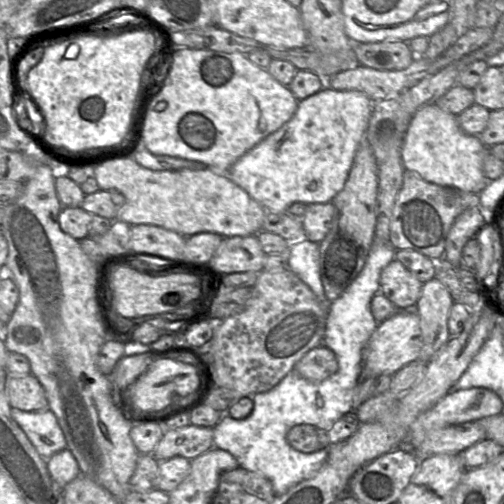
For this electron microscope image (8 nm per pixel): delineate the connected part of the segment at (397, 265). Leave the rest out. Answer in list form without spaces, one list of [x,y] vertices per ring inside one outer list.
[[[396,258],[381,271],[380,292],[399,310],[415,308],[422,285],[423,283]]]

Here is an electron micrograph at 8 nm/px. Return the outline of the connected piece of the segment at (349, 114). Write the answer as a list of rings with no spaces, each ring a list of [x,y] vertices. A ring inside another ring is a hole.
[[[325,86],[312,96],[299,100],[293,117],[241,156],[226,172],[267,212],[283,213],[294,202],[327,203],[343,189],[355,154],[369,127],[374,101],[357,90],[335,90]]]

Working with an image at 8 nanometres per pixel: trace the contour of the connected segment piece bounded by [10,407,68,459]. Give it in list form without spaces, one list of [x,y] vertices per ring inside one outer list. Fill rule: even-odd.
[[[11,407],[10,413],[43,458],[48,459],[53,454],[68,448],[58,420],[49,408],[26,412]]]

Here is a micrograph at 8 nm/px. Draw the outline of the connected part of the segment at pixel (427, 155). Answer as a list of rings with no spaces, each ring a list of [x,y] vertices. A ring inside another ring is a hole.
[[[437,104],[420,108],[412,117],[402,149],[402,161],[405,170],[417,173],[423,180],[464,192],[479,194],[488,180],[483,174],[483,158],[486,147],[479,135],[465,133],[459,126],[457,116],[441,109]]]

